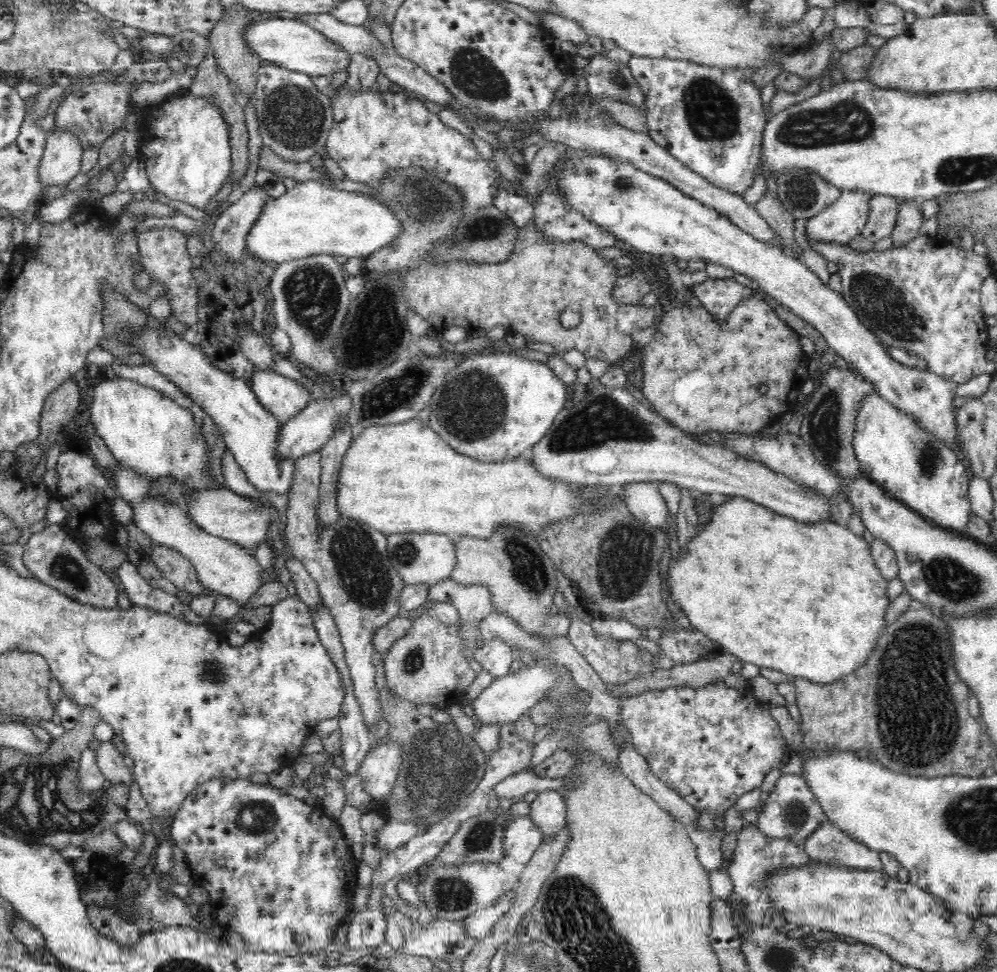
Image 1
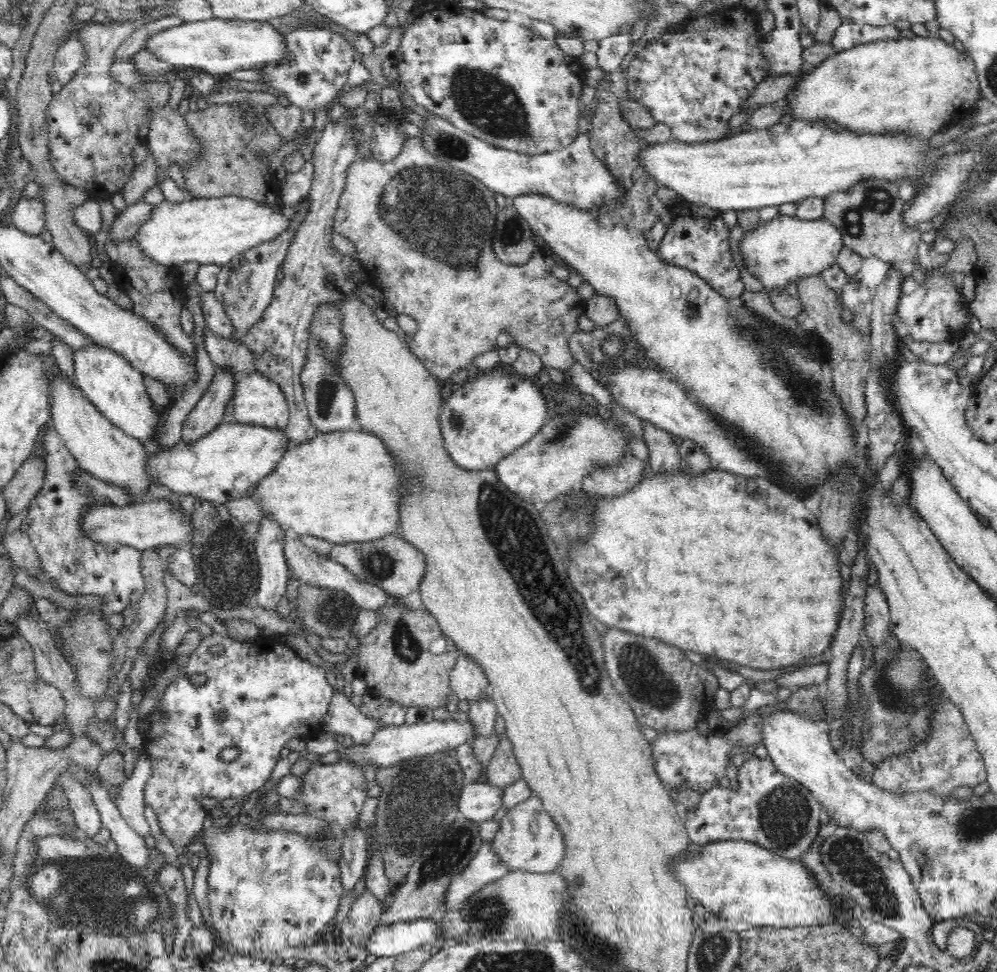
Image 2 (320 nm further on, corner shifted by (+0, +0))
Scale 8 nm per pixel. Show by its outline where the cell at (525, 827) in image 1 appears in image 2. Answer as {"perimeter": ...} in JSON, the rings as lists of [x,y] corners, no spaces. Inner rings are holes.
{"perimeter":[[[484,843],[466,869],[449,883],[444,892],[444,912],[459,911],[472,894],[507,873],[505,864],[494,855],[491,843]]]}

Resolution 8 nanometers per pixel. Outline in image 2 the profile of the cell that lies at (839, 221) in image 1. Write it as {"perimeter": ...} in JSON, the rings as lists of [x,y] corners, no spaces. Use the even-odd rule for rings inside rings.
{"perimeter":[[[780,215],[768,222],[758,222],[756,228],[744,231],[740,242],[738,242],[742,263],[745,265],[748,273],[762,284],[763,290],[770,297],[772,294],[782,292],[791,283],[795,283],[798,286],[800,280],[804,280],[808,276],[818,276],[824,270],[833,266],[844,245],[842,242],[842,233],[834,225],[828,223],[828,221],[824,219],[800,220],[796,216],[790,217],[787,215]]]}

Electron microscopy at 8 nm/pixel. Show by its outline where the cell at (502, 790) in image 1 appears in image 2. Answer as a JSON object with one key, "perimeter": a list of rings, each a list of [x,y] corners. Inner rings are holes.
{"perimeter":[[[478,781],[473,784],[465,783],[460,789],[460,799],[458,804],[459,812],[464,815],[464,820],[480,824],[489,821],[498,812],[502,805],[502,789],[495,788],[490,784]]]}

